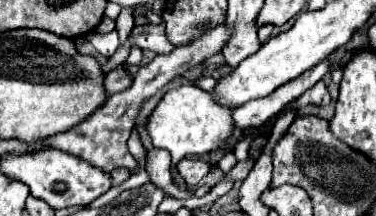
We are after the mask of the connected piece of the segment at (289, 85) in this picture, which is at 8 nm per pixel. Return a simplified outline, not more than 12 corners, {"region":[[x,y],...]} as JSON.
{"region":[[320,62],[266,98],[234,108],[236,128],[262,126],[330,70]]}

